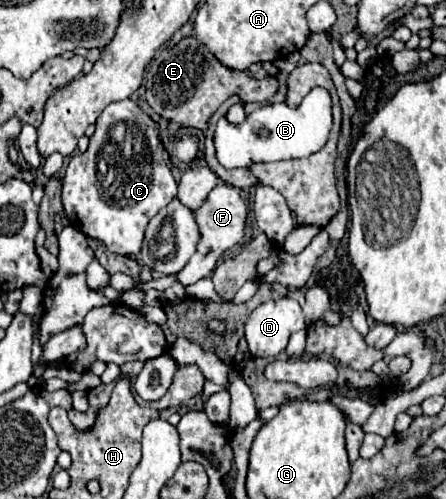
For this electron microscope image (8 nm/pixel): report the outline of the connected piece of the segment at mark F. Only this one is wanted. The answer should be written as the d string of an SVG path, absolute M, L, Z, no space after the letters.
M218 183L216 189L212 189L212 193L208 193L204 205L200 205L200 209L194 211L194 217L196 217L196 223L200 227L202 237L198 241L198 247L196 247L196 253L192 255L192 259L176 275L182 285L192 285L204 277L210 277L218 259L222 257L222 253L242 241L244 225L246 225L246 217L248 217L248 205L240 197L240 191L236 187L230 187L226 183Z

